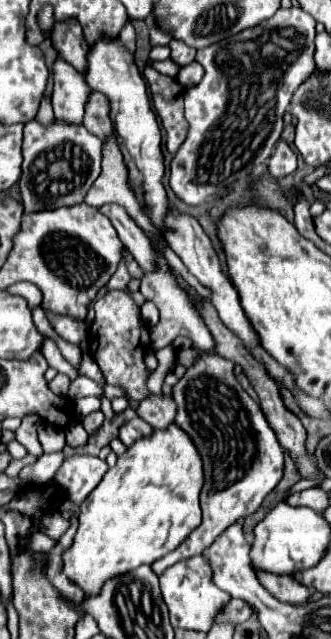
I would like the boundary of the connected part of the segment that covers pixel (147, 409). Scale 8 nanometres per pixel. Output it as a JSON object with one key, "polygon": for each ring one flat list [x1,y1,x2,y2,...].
{"polygon":[[152,394,148,400,140,402,140,408,136,412,152,428,166,430,176,418,176,404,174,404,174,400,170,396]]}

